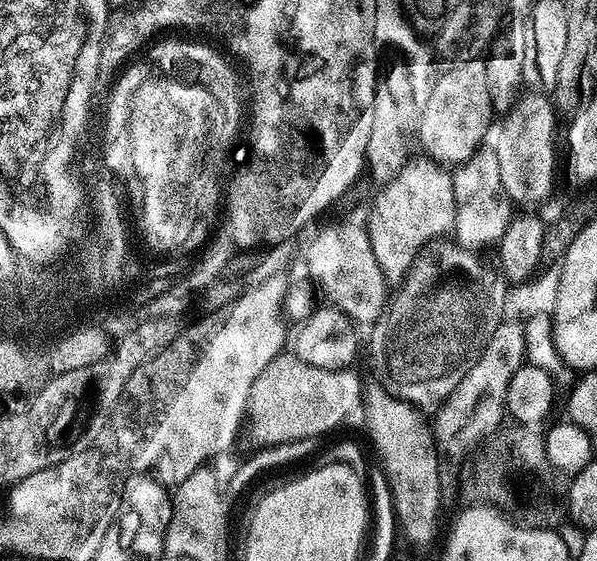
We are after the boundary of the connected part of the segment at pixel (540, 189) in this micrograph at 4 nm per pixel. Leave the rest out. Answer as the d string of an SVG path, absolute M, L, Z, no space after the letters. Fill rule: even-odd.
M526 95L523 99L518 99L514 103L514 108L506 116L495 118L490 124L490 130L486 132L485 142L489 150L496 153L496 161L500 164L500 181L504 181L504 189L508 197L515 203L542 203L550 195L550 190L554 187L554 107L542 95Z

